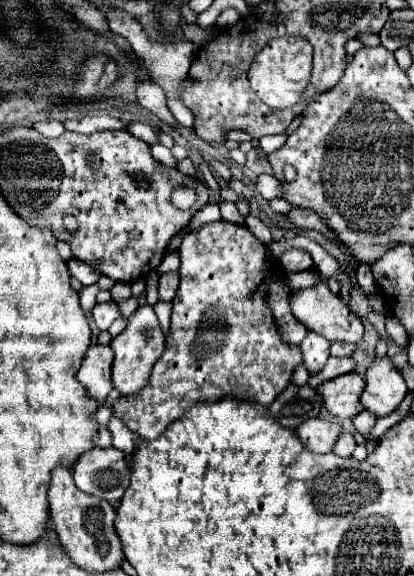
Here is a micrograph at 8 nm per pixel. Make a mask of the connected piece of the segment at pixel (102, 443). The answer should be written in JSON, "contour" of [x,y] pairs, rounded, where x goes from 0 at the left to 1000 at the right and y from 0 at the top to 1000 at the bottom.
{"contour":[[[244,738],[234,757],[225,760],[227,774],[256,778],[271,773],[268,752],[261,748],[256,738]]]}

